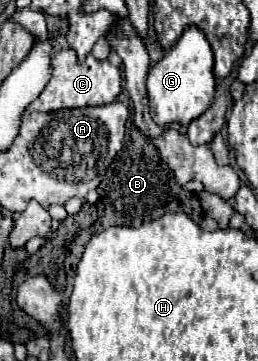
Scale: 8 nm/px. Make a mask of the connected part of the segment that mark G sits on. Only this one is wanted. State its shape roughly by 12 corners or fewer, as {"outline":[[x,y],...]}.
{"outline":[[196,25],[150,69],[156,123],[200,117],[214,53]]}

